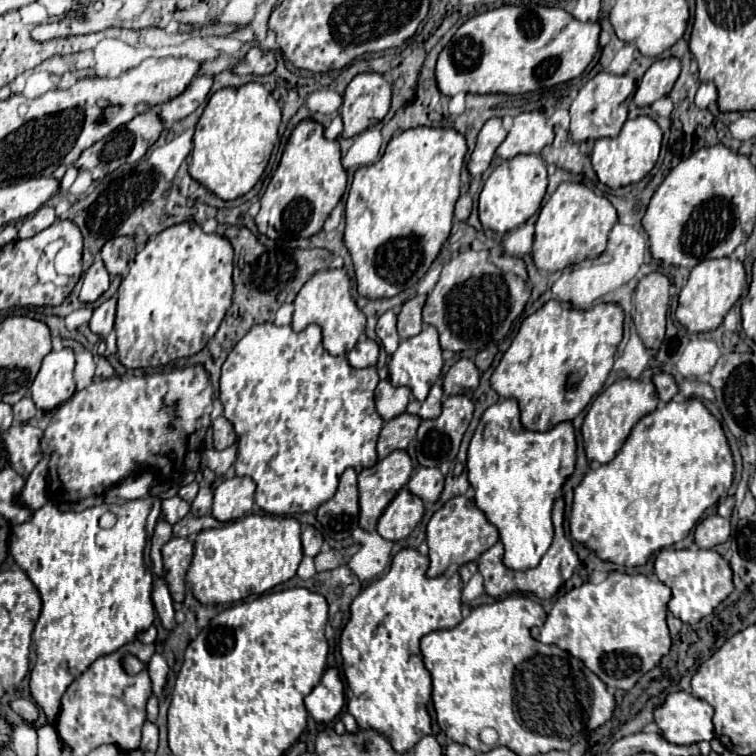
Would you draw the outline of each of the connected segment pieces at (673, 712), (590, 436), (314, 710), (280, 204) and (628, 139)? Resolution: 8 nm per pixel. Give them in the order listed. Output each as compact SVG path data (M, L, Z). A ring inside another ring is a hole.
M673 692L655 710L655 724L671 744L697 744L713 740L713 708L687 692Z
M621 380L611 384L603 394L599 394L595 398L595 402L591 404L581 434L583 434L583 442L585 442L585 454L589 460L595 460L599 464L607 464L615 458L615 454L619 452L619 448L623 446L623 442L627 440L631 428L649 412L653 412L657 408L657 392L655 386L651 382L641 382L641 380Z
M329 668L323 674L319 686L315 686L313 692L305 698L305 708L315 722L329 724L341 712L343 704L345 704L345 696L343 696L343 684L339 672L335 668Z
M303 120L297 124L297 128L291 132L291 138L285 146L285 152L281 156L279 168L275 170L263 198L261 198L261 208L255 216L255 224L257 230L273 240L277 238L311 238L313 234L317 234L325 220L329 218L331 210L337 206L337 202L341 200L343 192L347 188L347 172L341 166L341 150L337 142L329 142L323 136L323 126L315 120Z
M637 116L635 120L627 120L617 138L599 138L591 152L593 170L597 172L599 182L609 188L621 188L639 182L645 174L651 172L659 158L661 138L663 134L659 124L649 116Z

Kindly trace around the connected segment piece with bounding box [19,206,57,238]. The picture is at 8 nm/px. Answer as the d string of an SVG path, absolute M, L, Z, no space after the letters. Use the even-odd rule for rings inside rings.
M43 206L43 208L39 208L35 214L31 214L31 216L25 218L25 222L23 222L21 230L19 230L19 238L31 238L31 236L35 236L37 232L49 228L55 220L57 220L55 210L53 210L51 206Z

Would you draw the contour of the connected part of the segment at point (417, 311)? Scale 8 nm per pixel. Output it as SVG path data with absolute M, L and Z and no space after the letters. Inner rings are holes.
M415 296L403 304L401 314L397 316L397 332L401 340L407 340L423 330L423 320L421 320L421 308L425 304L427 296Z

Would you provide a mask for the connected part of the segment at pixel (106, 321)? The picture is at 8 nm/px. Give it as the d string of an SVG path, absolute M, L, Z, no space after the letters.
M109 298L107 302L103 302L99 308L95 308L93 318L89 322L91 332L99 334L101 338L105 338L111 330L113 330L113 322L115 322L115 298Z

